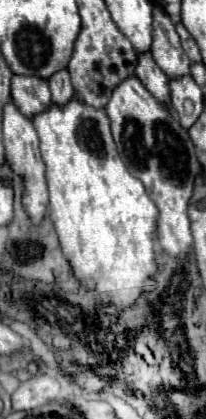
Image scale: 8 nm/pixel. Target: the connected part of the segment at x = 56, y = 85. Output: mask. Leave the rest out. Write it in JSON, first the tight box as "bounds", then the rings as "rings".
{"bounds":[49,70,75,106],"rings":[[[59,70],[57,74],[53,74],[49,78],[49,88],[53,94],[53,102],[57,102],[57,106],[65,106],[65,102],[69,102],[69,98],[75,96],[67,70]]]}

